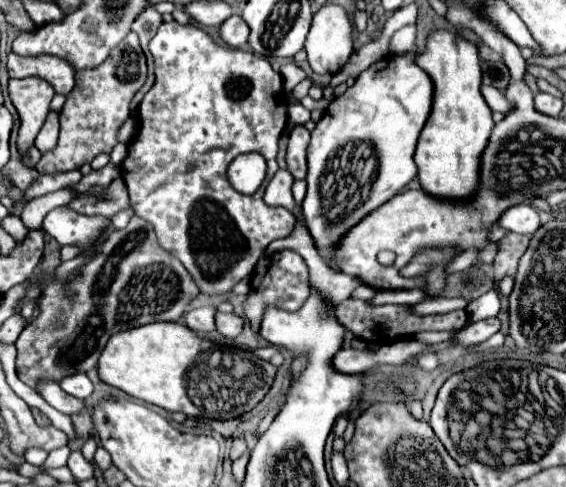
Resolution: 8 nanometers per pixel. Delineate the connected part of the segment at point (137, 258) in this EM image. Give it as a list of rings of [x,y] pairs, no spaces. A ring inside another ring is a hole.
[[[138,216],[130,218],[128,228],[114,230],[110,234],[110,240],[102,244],[100,254],[94,260],[90,260],[78,270],[72,270],[62,280],[56,276],[56,272],[44,270],[36,276],[36,284],[42,292],[38,300],[40,314],[22,330],[22,334],[16,340],[16,372],[26,386],[38,386],[44,380],[58,382],[60,378],[76,372],[90,372],[98,364],[98,356],[112,334],[124,328],[128,330],[160,320],[176,322],[186,312],[186,306],[200,294],[200,290],[196,288],[180,260],[158,246],[152,226]],[[68,290],[74,292],[72,298],[68,298]]]

